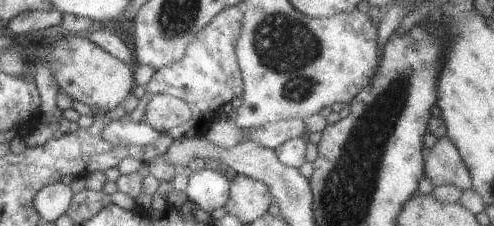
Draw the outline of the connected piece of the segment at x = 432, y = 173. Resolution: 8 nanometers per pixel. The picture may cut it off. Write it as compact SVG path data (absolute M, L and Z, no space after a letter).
M446 136L438 138L430 149L424 161L423 174L432 186L455 185L461 191L469 189L469 171L451 141Z

